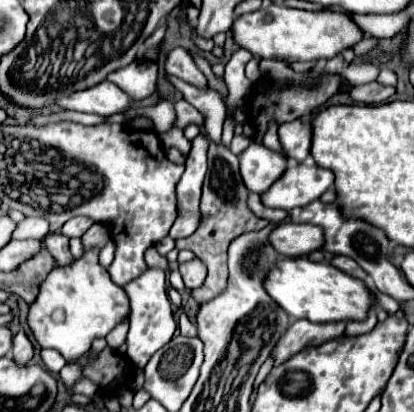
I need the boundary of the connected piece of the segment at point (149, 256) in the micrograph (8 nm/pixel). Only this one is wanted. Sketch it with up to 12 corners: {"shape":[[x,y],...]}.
{"shape":[[155,247],[145,251],[147,265],[161,265],[167,271],[167,259],[155,251]]}

